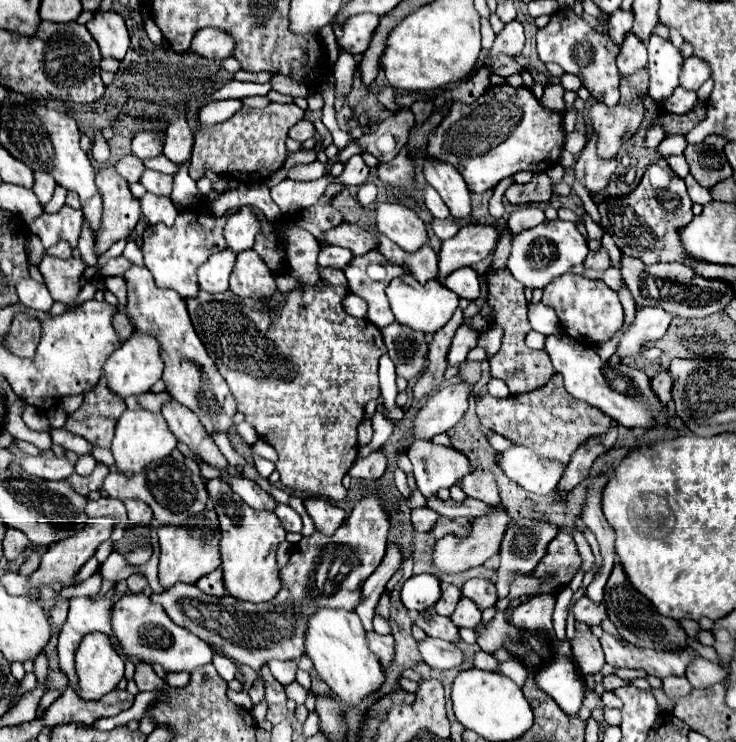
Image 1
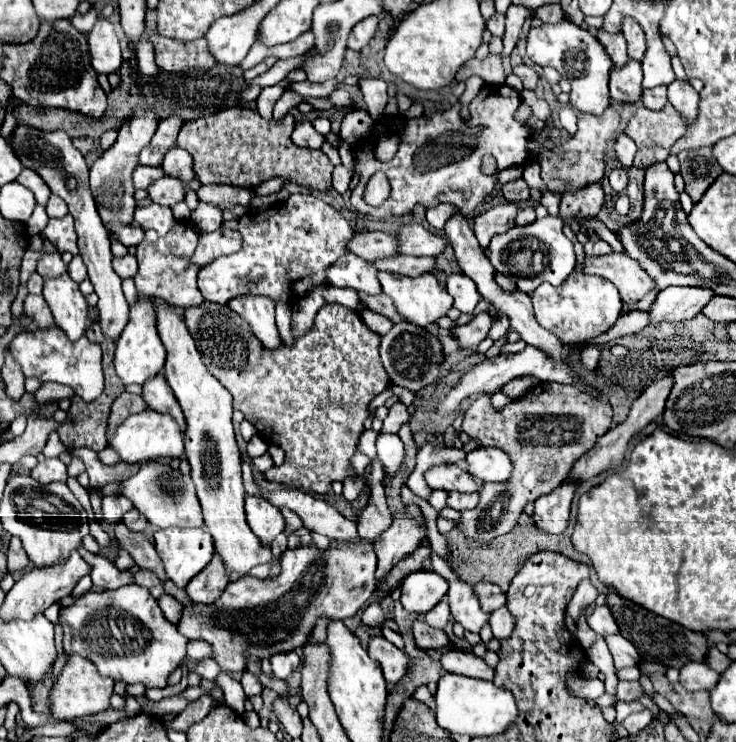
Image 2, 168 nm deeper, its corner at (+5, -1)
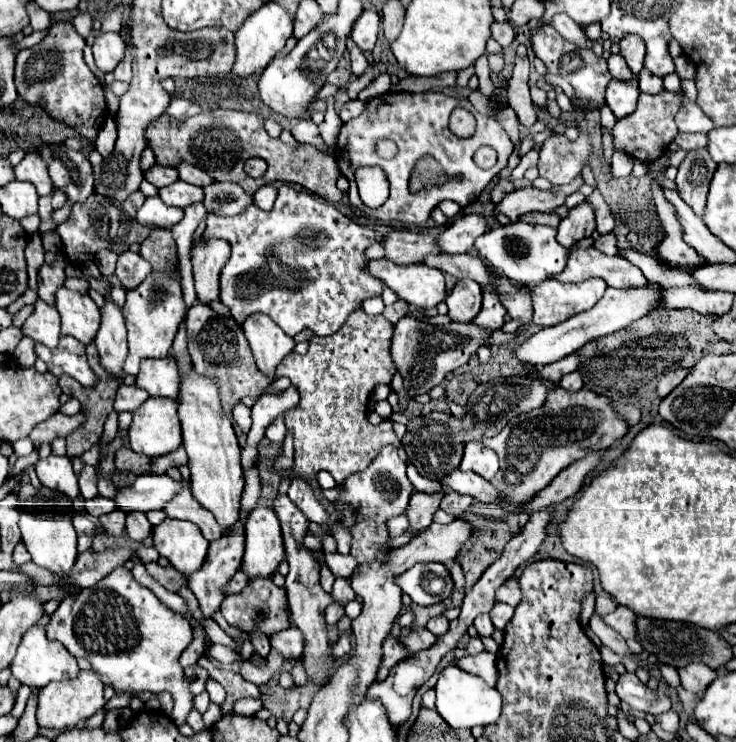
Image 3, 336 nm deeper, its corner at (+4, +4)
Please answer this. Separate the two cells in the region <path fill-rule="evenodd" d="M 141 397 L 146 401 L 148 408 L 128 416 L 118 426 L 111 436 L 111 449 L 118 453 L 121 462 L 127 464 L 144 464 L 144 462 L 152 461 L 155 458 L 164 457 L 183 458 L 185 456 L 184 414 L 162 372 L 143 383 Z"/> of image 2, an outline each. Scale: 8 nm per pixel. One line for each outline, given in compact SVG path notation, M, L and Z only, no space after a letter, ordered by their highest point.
M162 372L143 383L141 397L146 401L148 408L157 413L171 415L181 430L185 429L182 408L180 408L178 401L175 400L174 392L171 392Z
M147 408L132 414L118 426L111 436L111 449L119 455L119 460L127 464L144 464L155 458L185 456L183 430L171 415L157 413Z

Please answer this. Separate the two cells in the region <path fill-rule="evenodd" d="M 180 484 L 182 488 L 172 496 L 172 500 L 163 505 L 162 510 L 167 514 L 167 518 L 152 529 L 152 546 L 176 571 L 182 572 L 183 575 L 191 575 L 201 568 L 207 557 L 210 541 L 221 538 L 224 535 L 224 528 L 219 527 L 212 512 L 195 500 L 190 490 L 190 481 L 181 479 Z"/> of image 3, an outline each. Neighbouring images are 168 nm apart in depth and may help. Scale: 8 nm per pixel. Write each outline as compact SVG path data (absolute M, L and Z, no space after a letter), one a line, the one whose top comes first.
M180 480L182 488L172 496L172 500L163 505L166 517L195 523L206 540L213 541L224 535L224 528L219 527L212 512L206 510L195 500L190 490L190 481Z
M170 518L152 529L152 539L152 546L161 557L183 575L191 575L201 568L210 543L195 523Z

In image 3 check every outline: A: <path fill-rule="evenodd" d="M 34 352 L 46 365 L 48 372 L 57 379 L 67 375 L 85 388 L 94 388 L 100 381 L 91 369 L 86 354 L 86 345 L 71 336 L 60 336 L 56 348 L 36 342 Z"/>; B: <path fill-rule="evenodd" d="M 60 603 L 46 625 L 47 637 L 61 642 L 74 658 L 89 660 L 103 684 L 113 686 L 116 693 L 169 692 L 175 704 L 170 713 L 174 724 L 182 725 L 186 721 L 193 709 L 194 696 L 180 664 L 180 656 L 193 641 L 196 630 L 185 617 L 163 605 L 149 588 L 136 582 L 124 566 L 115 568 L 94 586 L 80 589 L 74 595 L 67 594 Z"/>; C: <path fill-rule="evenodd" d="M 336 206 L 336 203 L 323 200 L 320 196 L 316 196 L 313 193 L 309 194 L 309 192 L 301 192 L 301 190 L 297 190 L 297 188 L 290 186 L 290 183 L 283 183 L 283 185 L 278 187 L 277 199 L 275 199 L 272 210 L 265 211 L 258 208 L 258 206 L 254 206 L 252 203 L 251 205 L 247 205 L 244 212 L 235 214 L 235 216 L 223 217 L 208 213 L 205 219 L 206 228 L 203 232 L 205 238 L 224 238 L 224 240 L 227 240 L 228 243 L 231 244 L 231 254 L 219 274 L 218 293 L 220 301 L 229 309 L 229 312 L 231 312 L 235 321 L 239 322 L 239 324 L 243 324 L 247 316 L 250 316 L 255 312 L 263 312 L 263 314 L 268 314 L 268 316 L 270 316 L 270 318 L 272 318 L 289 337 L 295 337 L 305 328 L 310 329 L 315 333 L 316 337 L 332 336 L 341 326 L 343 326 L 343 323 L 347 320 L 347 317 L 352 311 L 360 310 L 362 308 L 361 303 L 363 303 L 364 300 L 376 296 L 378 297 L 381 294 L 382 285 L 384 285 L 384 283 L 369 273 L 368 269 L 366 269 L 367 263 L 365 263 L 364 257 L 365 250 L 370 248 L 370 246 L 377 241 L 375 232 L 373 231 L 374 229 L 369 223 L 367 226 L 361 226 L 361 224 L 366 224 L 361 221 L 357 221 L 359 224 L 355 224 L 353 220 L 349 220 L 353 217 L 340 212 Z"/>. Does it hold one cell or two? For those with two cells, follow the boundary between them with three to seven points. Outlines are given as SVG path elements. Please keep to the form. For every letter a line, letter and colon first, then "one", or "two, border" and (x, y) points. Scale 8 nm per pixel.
A: one
B: one
C: one

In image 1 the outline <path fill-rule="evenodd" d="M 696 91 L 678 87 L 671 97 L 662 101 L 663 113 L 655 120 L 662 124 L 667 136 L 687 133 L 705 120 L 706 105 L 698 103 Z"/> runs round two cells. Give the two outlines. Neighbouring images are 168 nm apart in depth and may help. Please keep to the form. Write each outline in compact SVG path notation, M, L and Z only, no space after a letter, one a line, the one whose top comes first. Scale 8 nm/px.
M678 87L672 92L671 97L662 101L661 107L663 111L672 114L683 115L691 112L691 109L698 104L696 91L688 91L686 88Z
M698 103L691 109L691 112L686 112L683 115L663 111L655 123L662 124L667 136L687 135L692 128L697 127L699 123L705 120L706 114L706 105Z

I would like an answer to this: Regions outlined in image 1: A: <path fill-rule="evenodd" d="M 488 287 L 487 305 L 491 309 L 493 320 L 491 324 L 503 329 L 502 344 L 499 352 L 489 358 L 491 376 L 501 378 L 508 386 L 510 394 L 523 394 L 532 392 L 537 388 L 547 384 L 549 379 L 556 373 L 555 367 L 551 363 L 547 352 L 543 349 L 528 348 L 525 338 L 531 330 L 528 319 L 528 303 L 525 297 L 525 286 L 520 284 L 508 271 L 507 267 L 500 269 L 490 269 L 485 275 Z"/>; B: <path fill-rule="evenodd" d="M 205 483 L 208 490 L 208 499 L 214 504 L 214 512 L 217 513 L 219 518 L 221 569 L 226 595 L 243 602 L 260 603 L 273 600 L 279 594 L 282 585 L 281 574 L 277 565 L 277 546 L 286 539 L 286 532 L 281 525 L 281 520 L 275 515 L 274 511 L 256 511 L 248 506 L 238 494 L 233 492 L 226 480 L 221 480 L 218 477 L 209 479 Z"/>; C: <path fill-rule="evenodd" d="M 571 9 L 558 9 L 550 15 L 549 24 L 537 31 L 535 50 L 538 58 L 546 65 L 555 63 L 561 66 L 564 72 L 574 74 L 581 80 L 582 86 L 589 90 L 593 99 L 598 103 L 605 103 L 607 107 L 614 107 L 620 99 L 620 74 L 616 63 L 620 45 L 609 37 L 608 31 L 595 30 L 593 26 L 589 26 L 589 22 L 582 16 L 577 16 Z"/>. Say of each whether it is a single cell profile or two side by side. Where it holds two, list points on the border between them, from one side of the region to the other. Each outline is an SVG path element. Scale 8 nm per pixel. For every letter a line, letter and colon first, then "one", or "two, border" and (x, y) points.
A: one
B: one
C: one

